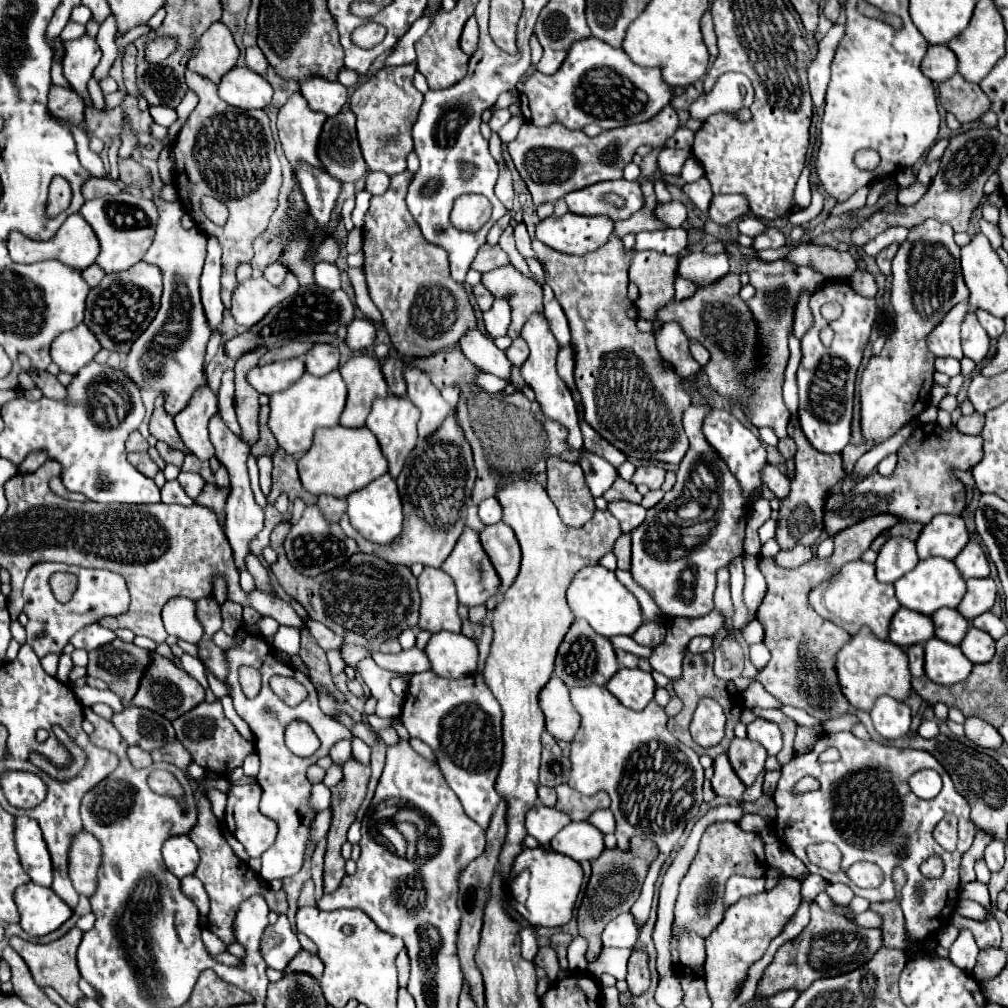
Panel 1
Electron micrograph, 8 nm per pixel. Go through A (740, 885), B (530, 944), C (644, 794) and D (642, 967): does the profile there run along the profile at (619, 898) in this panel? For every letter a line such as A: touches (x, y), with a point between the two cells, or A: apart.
A: apart
B: apart
C: touches (648, 867)
D: apart

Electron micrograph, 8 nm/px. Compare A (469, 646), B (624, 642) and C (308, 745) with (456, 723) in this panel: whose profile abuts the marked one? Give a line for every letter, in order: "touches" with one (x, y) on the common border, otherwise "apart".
A: touches (450, 677)
B: apart
C: apart

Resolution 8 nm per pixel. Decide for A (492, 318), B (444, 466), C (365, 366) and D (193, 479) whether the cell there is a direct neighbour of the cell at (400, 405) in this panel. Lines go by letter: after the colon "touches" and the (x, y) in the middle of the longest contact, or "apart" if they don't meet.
A: apart
B: touches (406, 457)
C: touches (371, 406)
D: apart

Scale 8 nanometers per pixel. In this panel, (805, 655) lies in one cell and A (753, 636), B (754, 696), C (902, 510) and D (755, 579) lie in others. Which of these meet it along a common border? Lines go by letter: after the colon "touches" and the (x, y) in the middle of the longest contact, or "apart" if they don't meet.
A: touches (762, 626)
B: touches (766, 690)
C: touches (867, 518)
D: touches (765, 583)

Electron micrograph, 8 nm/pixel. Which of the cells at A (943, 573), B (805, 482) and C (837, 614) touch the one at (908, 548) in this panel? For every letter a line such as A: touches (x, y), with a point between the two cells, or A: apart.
A: touches (907, 572)
B: apart
C: touches (878, 579)

